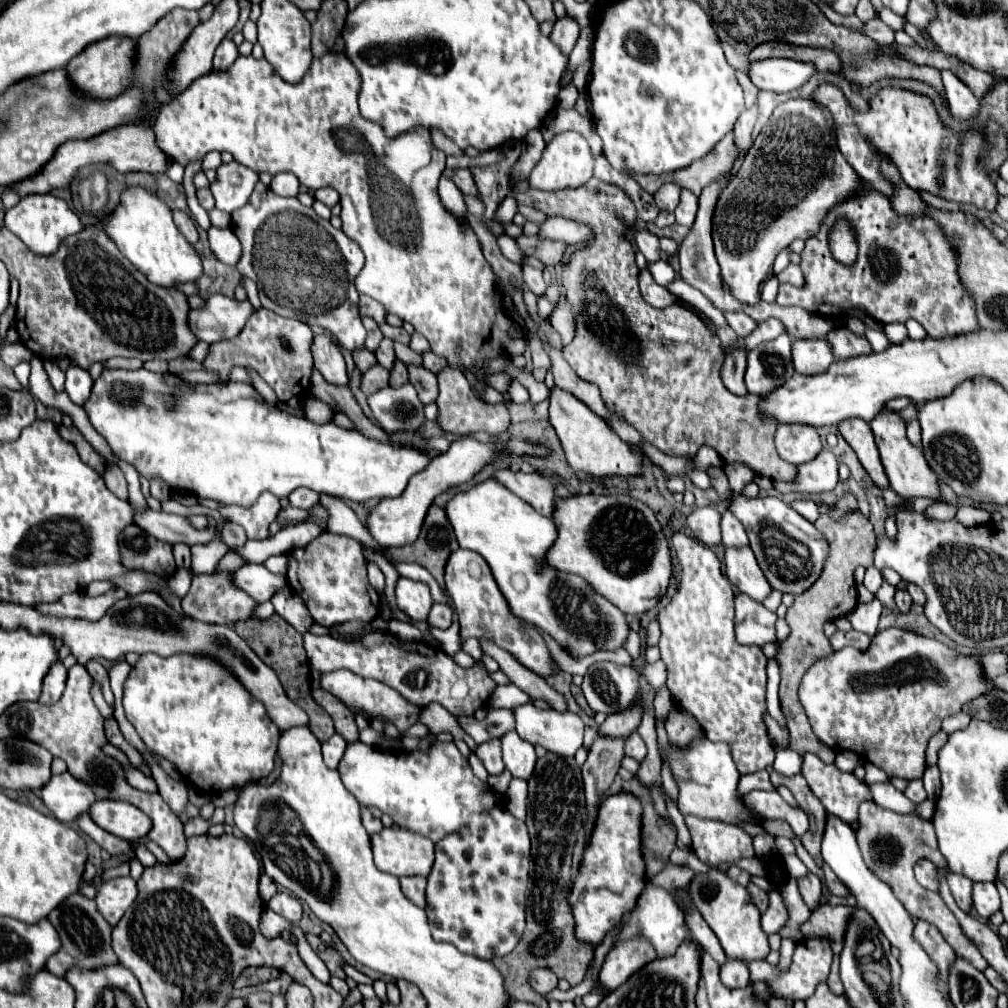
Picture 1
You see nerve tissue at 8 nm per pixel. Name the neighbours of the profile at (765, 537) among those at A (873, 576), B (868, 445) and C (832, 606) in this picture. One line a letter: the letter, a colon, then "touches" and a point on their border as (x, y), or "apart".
A: apart
B: apart
C: touches (825, 561)

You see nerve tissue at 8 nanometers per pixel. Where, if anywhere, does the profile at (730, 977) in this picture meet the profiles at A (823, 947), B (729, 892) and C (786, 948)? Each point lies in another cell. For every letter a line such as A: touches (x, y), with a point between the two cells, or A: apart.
A: touches (749, 974)
B: touches (737, 960)
C: apart

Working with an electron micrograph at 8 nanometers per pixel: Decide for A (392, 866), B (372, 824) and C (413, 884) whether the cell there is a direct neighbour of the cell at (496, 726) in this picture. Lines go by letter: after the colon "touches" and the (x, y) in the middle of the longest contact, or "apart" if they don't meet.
A: apart
B: apart
C: apart

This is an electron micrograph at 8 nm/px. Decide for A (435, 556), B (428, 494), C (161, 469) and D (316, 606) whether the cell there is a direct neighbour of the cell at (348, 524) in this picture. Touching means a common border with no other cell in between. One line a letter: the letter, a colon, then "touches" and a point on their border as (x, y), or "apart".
A: touches (370, 545)
B: touches (370, 534)
C: touches (334, 496)
D: touches (344, 535)

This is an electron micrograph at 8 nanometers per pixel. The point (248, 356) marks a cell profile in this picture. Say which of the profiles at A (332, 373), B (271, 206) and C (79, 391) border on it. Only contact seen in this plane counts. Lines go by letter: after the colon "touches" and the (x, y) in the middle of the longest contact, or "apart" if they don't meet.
A: touches (312, 352)
B: touches (286, 316)
C: apart

